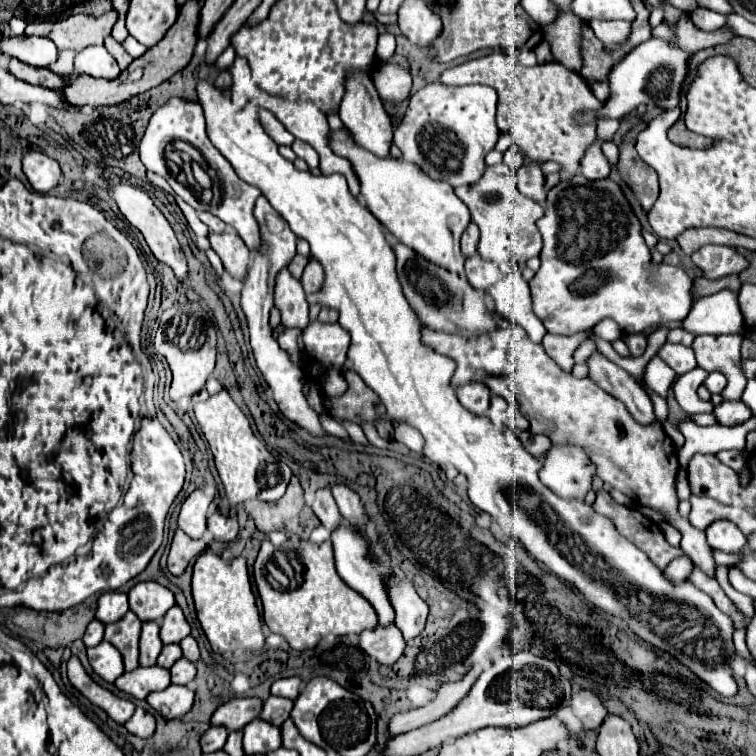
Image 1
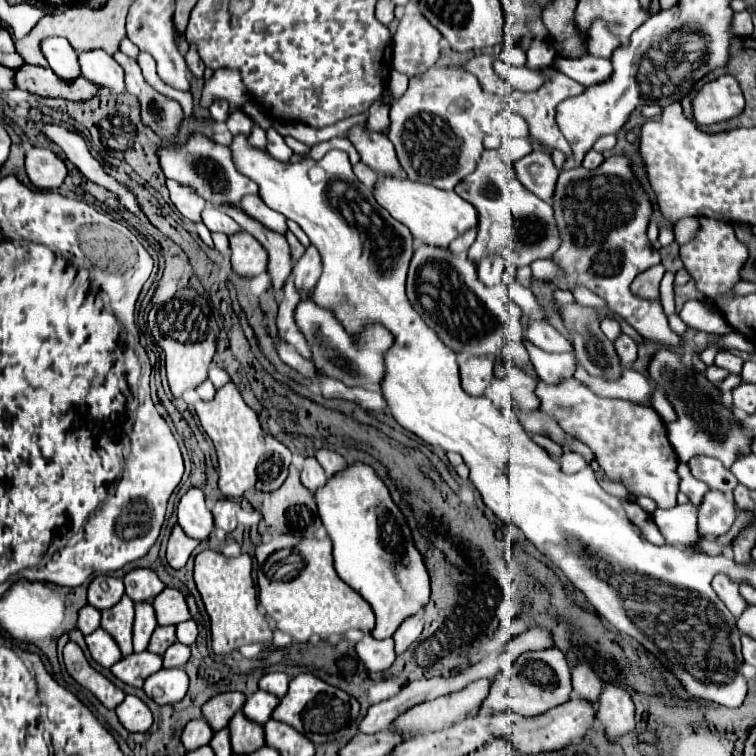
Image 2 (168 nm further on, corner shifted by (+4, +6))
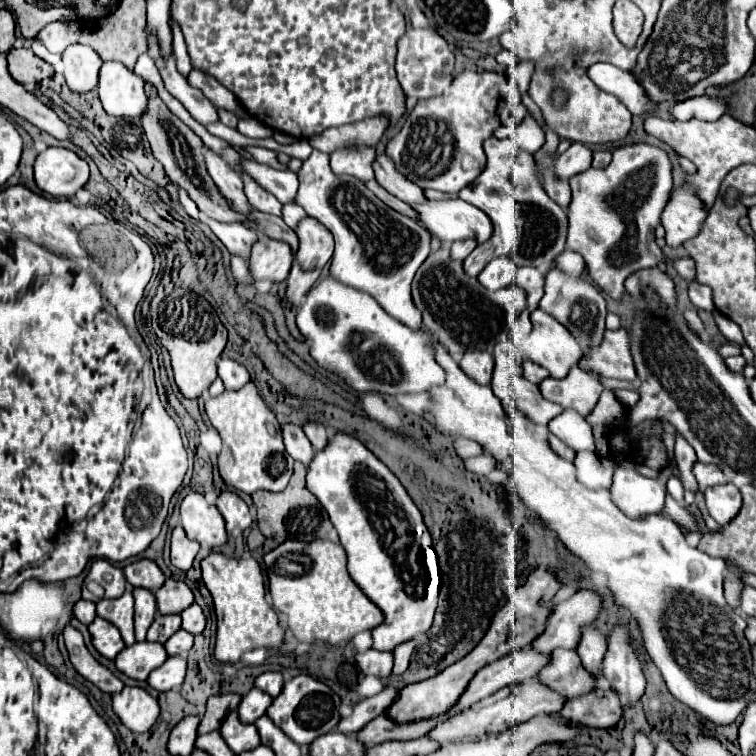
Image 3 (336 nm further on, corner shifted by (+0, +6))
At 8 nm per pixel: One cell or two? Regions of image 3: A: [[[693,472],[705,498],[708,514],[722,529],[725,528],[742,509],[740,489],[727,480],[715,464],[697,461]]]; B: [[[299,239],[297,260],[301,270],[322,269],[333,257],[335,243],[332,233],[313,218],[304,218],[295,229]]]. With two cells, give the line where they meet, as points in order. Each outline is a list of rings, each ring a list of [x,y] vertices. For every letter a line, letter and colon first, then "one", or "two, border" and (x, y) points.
A: two, border (729, 482), (705, 487), (702, 490)
B: one

